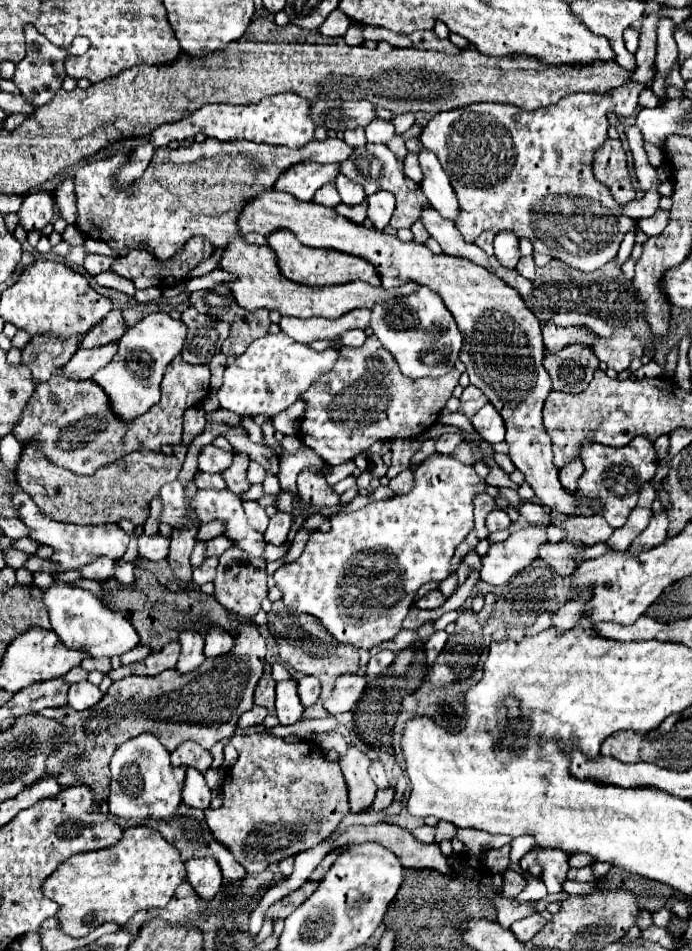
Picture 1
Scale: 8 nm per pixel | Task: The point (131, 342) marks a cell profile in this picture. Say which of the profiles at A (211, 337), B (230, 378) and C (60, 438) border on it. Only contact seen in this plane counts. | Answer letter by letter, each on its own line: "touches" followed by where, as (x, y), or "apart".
A: touches (186, 335)
B: apart
C: touches (136, 416)

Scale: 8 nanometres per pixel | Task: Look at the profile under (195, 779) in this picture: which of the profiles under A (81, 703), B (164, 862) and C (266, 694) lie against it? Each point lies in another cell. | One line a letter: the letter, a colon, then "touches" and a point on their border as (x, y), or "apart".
A: apart
B: apart
C: apart

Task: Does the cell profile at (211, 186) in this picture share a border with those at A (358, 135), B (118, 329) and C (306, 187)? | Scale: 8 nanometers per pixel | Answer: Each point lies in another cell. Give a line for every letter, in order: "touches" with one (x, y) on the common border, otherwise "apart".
A: touches (347, 143)
B: apart
C: touches (304, 161)

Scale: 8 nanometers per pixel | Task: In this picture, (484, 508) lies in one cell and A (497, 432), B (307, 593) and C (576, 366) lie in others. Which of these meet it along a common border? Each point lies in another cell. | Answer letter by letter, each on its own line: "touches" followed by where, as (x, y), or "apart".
A: apart
B: touches (473, 508)
C: apart

